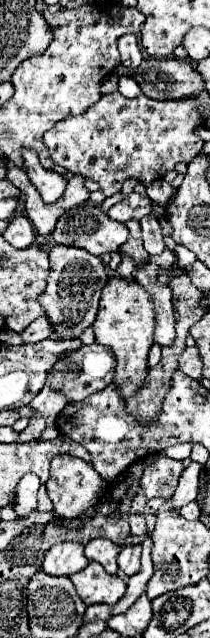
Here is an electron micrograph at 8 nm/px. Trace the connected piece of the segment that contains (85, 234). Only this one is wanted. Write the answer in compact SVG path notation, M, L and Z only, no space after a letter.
M89 202L79 204L71 210L67 210L59 220L57 226L53 230L53 240L55 244L63 244L63 246L75 246L75 248L83 248L87 252L91 252L93 256L101 256L105 252L113 252L119 250L119 246L129 238L129 230L125 224L111 220L99 206L93 206Z

